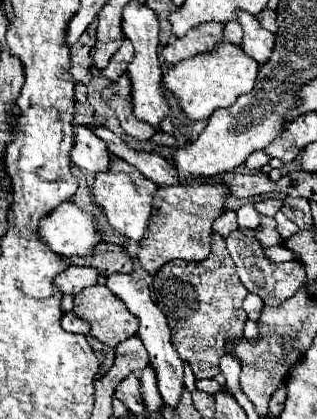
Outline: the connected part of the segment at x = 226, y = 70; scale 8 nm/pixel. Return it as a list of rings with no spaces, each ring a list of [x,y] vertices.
[[[222,40],[212,52],[198,54],[194,58],[182,60],[164,74],[164,86],[174,92],[180,100],[182,110],[190,120],[208,120],[214,110],[232,106],[238,96],[252,90],[258,74],[258,62],[246,56],[238,44]]]

